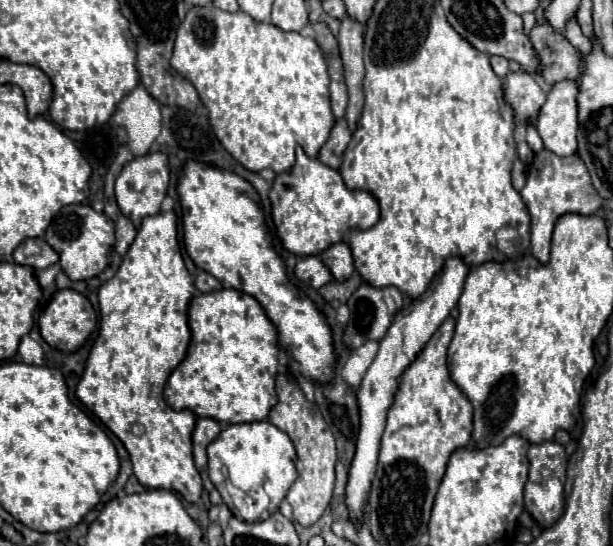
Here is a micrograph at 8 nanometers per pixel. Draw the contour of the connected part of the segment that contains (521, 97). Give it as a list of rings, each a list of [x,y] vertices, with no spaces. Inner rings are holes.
[[[510,72],[502,82],[504,98],[512,106],[516,118],[520,118],[524,124],[534,120],[546,100],[546,94],[538,82],[526,72]]]

